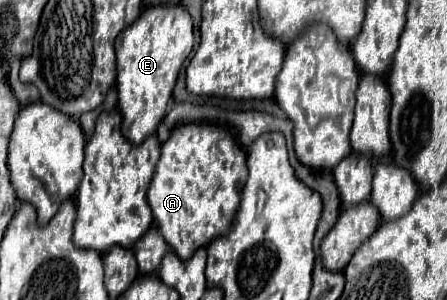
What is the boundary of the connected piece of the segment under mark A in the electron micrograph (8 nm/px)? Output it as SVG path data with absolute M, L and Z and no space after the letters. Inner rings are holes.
M207 123L180 125L172 131L168 141L162 145L162 157L148 187L146 199L152 209L154 221L160 227L160 233L164 233L164 239L174 253L178 253L186 261L196 249L212 243L216 237L222 237L224 233L228 233L228 229L232 229L246 177L246 153L228 131Z

